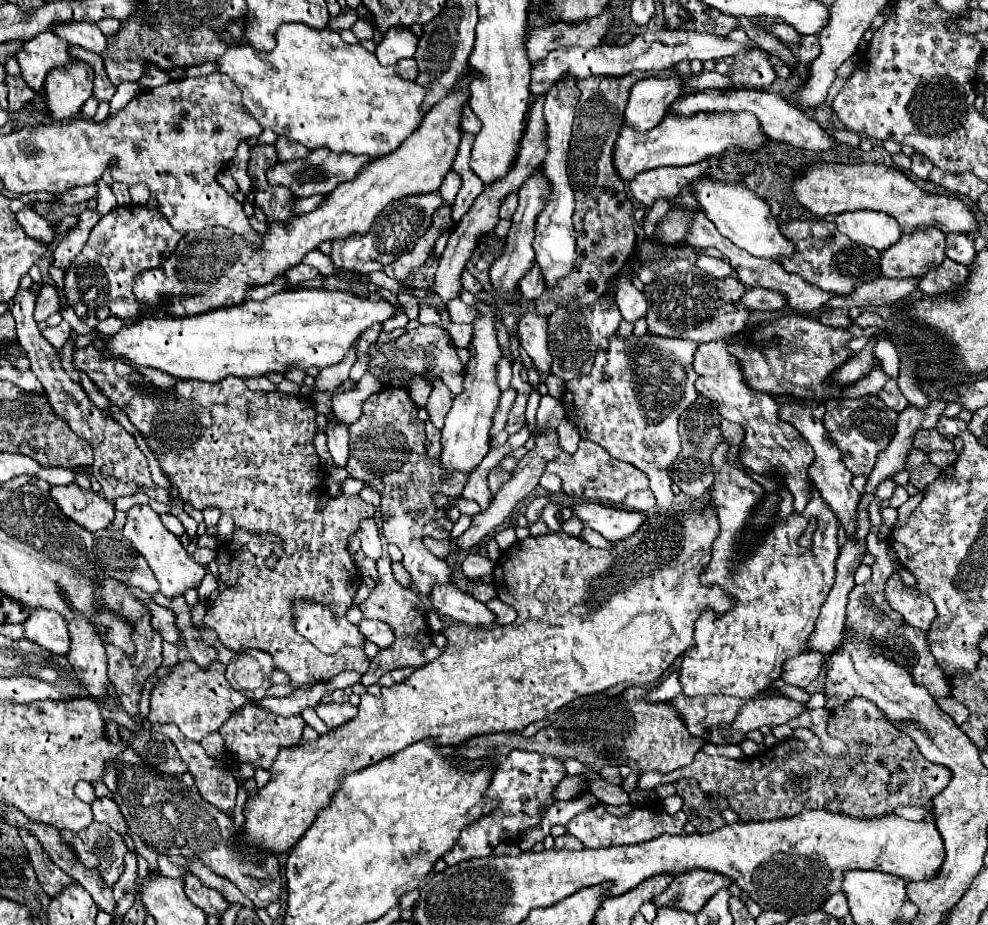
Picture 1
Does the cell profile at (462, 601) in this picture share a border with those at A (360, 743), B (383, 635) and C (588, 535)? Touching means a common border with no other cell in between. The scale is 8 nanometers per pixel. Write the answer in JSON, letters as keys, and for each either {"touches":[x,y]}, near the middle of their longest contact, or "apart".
{"A":{"touches":[474,626]},"B":"apart","C":"apart"}

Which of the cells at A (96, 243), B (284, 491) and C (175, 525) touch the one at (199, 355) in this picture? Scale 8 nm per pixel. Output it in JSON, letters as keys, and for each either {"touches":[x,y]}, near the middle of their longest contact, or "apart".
{"A":{"touches":[137,319]},"B":{"touches":[215,381]},"C":"apart"}

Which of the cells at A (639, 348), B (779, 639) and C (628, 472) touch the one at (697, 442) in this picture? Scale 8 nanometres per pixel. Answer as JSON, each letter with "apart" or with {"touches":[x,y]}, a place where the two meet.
{"A":{"touches":[677,425]},"B":{"touches":[711,464]},"C":"apart"}

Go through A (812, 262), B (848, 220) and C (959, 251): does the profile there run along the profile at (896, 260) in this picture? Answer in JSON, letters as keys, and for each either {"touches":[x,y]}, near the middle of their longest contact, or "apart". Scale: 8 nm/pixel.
{"A":{"touches":[878,264]},"B":{"touches":[892,244]},"C":{"touches":[945,246]}}

